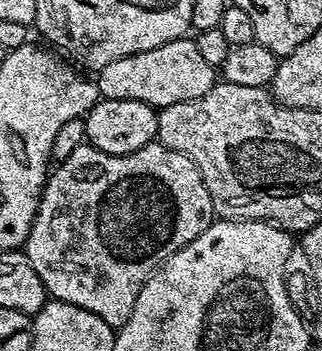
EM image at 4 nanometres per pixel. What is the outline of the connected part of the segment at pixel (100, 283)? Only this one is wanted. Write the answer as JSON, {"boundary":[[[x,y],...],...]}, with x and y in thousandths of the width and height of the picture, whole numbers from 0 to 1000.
{"boundary":[[[267,402],[245,413],[245,425],[233,425],[233,436],[220,436],[220,447],[186,456],[149,490],[140,536],[127,541],[127,587],[115,593],[109,630],[96,641],[96,664],[84,664],[71,712],[84,744],[96,744],[96,766],[121,778],[121,801],[134,801],[143,832],[174,860],[245,869],[245,880],[270,880],[270,892],[295,892],[295,903],[320,903],[320,915],[332,915],[339,932],[370,937],[394,915],[394,903],[407,903],[407,880],[419,880],[419,846],[432,846],[432,823],[463,798],[466,783],[556,709],[606,687],[606,675],[618,675],[618,664],[640,658],[665,630],[655,550],[643,550],[643,527],[606,459],[593,459],[593,447],[528,419],[509,419],[503,407],[484,402],[444,413],[444,425],[419,425],[419,436],[391,442],[320,436]]]}

